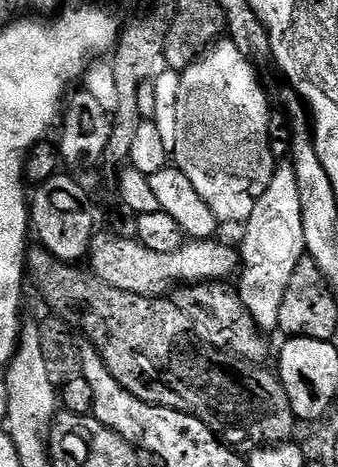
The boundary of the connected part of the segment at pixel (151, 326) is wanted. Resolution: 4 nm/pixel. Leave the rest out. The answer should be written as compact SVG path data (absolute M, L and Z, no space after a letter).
M31 248L26 255L25 272L34 280L40 296L53 316L65 321L71 330L83 333L94 344L100 360L106 364L108 372L114 376L119 390L136 395L149 405L159 405L192 415L211 429L218 440L235 451L250 451L255 447L269 447L289 442L294 433L296 418L290 409L288 395L281 381L273 372L261 369L261 364L243 361L233 353L213 349L202 344L185 319L180 320L178 308L172 299L165 297L145 297L132 295L132 291L120 291L108 287L89 272L81 273L78 267L59 261L46 249Z

